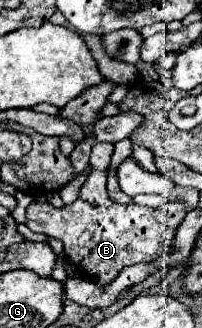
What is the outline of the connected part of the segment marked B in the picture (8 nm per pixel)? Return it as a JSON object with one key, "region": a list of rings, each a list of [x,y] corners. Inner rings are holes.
{"region":[[[96,164],[84,182],[78,200],[70,206],[54,208],[50,204],[32,202],[26,208],[26,226],[32,232],[58,238],[64,244],[70,266],[100,286],[108,286],[126,266],[166,256],[170,244],[174,244],[174,232],[184,220],[184,204],[180,202],[170,200],[156,210],[138,204],[122,206],[112,202],[106,192],[106,170],[108,166]]]}

